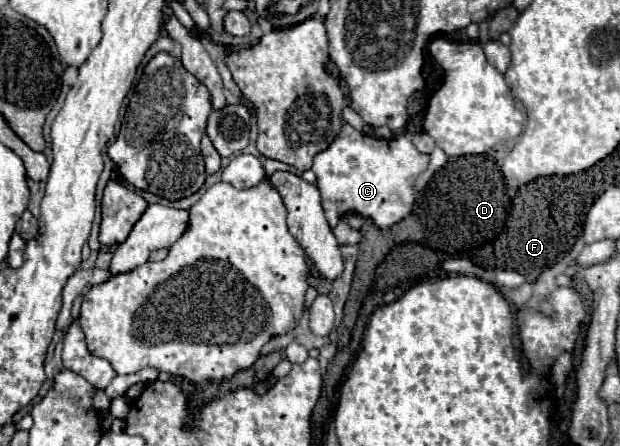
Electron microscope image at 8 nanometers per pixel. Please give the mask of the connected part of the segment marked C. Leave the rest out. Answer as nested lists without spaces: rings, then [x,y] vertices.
[[[344,123],[336,143],[332,143],[328,151],[316,155],[312,165],[312,171],[318,177],[316,185],[320,189],[330,227],[334,227],[346,213],[370,217],[380,229],[390,229],[392,225],[400,223],[414,209],[418,197],[414,181],[426,169],[426,163],[428,155],[418,153],[406,135],[376,139]]]

